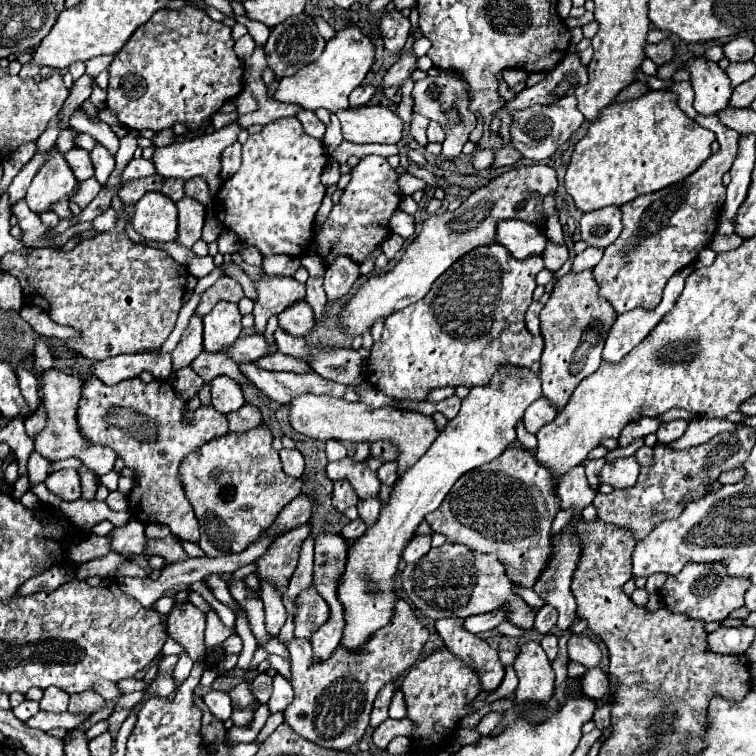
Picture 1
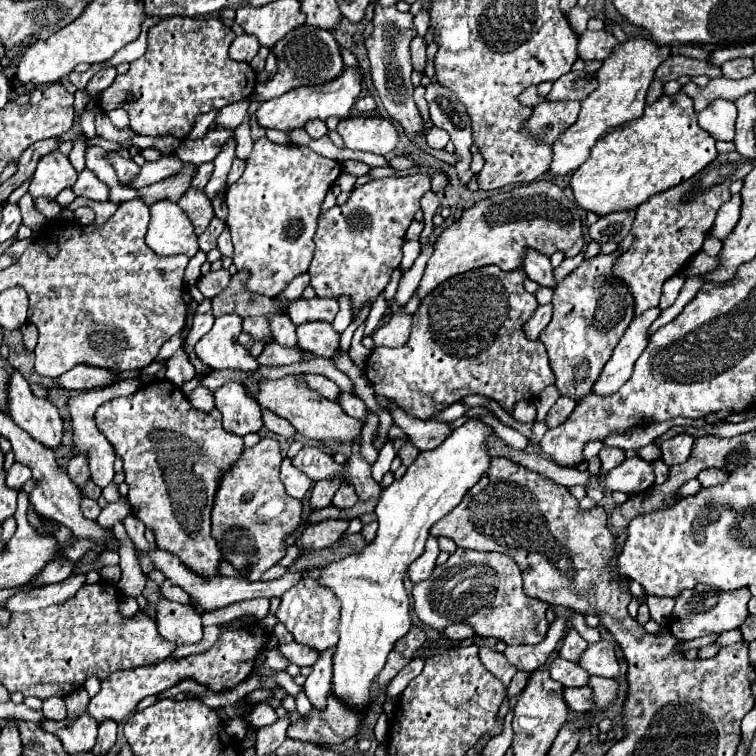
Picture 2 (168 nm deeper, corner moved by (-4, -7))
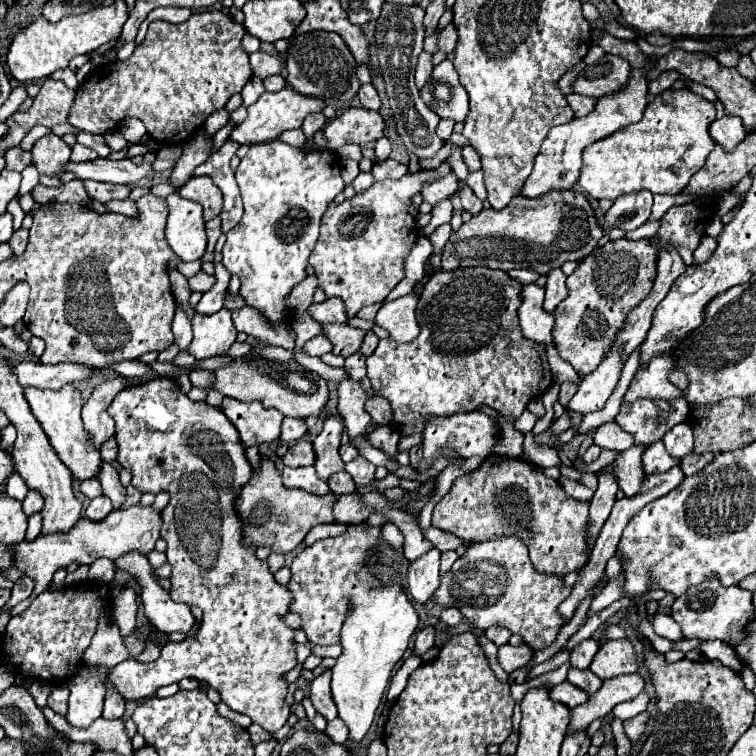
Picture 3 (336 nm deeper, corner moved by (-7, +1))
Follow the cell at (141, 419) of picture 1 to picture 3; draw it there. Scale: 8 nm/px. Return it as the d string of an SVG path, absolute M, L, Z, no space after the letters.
M157 377L149 383L127 387L111 401L109 415L115 421L117 463L133 473L131 483L141 493L159 493L163 489L171 493L171 501L161 513L161 537L167 541L167 561L173 567L171 599L197 605L203 611L197 635L181 643L167 643L167 649L163 647L161 657L155 663L127 659L115 665L109 673L109 681L123 693L125 701L139 701L151 697L163 685L191 677L217 689L221 701L227 703L231 711L251 717L253 723L269 733L279 731L291 715L291 707L285 703L289 683L283 677L297 665L295 629L283 623L283 617L289 613L291 591L275 581L267 559L259 559L253 545L243 545L243 525L235 511L235 499L251 479L253 469L233 423L221 409L191 401L169 377Z

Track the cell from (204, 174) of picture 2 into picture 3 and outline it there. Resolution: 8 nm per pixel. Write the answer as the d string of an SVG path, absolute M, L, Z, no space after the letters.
M229 121L222 129L220 129L214 136L213 136L213 151L211 153L215 153L217 149L220 149L224 142L229 138L231 131L233 130L234 126L231 121Z

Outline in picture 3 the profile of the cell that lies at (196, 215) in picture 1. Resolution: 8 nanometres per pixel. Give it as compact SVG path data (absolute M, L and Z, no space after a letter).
M203 175L203 177L193 177L189 179L181 189L179 189L179 195L183 199L189 199L189 201L195 201L199 205L203 205L205 209L205 221L217 217L221 213L221 207L223 207L223 195L219 191L219 187L213 183L211 177Z

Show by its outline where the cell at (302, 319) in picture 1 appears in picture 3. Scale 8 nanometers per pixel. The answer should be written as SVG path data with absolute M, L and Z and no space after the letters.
M323 325L323 331L325 335L331 339L331 343L335 343L333 347L333 353L335 355L341 355L341 357L351 357L355 355L361 345L363 345L363 337L365 337L365 331L363 329L355 329L351 325Z

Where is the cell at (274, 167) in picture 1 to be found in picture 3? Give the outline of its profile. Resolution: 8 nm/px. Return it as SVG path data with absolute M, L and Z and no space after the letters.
M275 139L275 143L257 143L255 147L249 147L247 155L235 169L235 179L241 189L245 211L239 225L227 233L227 241L223 245L223 265L229 273L235 273L241 279L239 295L243 297L245 305L257 309L267 323L279 325L289 319L287 295L299 281L307 277L305 267L319 237L319 221L327 205L345 187L341 177L341 159L327 149L305 151Z

